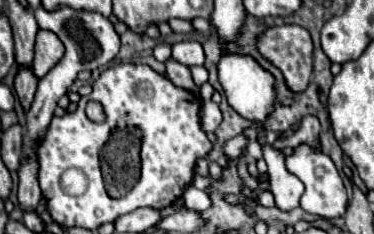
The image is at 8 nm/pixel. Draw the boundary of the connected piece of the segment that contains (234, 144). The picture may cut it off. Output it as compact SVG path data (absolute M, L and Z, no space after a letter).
M237 135L237 137L233 137L233 139L229 139L229 141L223 143L223 153L229 159L227 165L231 165L235 161L235 157L241 153L243 147L247 147L247 137L243 137L243 135Z

